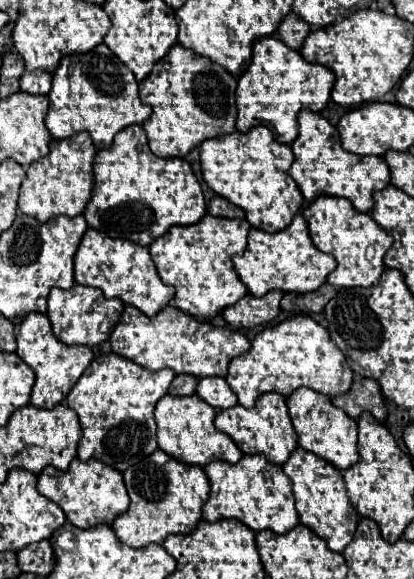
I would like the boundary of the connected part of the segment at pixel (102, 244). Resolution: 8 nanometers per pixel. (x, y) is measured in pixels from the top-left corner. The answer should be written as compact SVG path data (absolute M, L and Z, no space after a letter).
M93 228L85 232L75 254L75 282L99 288L105 294L105 298L119 298L125 304L135 306L149 318L161 312L175 296L175 290L161 282L147 248L135 242L109 238L107 234Z

